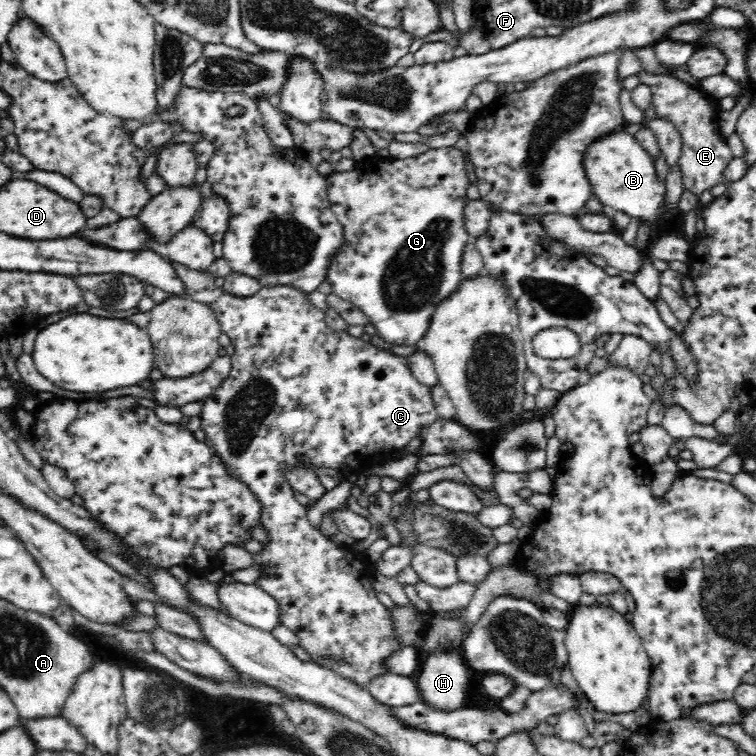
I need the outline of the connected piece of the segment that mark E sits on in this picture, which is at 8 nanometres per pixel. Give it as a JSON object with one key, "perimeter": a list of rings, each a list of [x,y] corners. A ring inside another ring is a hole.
{"perimeter":[[[669,73],[650,75],[650,90],[654,92],[654,110],[658,118],[669,120],[682,137],[679,164],[684,191],[699,197],[704,191],[719,184],[727,184],[724,170],[735,156],[727,141],[722,140],[718,131],[718,114],[722,111],[719,99],[700,87],[694,87]]]}

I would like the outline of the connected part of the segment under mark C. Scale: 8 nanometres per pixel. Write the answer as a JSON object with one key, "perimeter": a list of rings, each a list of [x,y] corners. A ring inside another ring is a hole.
{"perimeter":[[[170,261],[170,263],[174,265],[176,274],[180,277],[180,280],[182,280],[185,286],[186,293],[182,293],[181,296],[202,304],[207,304],[214,311],[218,319],[221,332],[230,338],[232,346],[235,348],[235,353],[231,356],[232,366],[230,374],[226,377],[226,380],[222,381],[220,388],[216,389],[210,398],[206,398],[200,402],[202,405],[202,413],[199,415],[199,420],[202,424],[200,429],[206,433],[205,443],[220,457],[220,461],[224,463],[227,473],[246,484],[247,488],[256,495],[256,498],[262,505],[260,527],[268,533],[270,542],[263,544],[262,550],[253,554],[253,564],[261,566],[263,572],[265,572],[255,582],[255,585],[264,589],[264,592],[267,592],[277,600],[280,607],[279,624],[286,626],[286,628],[289,628],[298,636],[298,644],[310,655],[312,663],[337,672],[342,678],[354,684],[368,688],[368,684],[372,682],[372,678],[387,673],[387,666],[385,666],[386,658],[390,658],[394,652],[402,650],[403,647],[400,645],[400,641],[398,641],[398,637],[396,637],[396,631],[394,631],[394,625],[392,625],[392,613],[390,613],[388,607],[380,603],[380,600],[376,597],[376,591],[370,584],[364,584],[364,586],[362,586],[362,582],[368,582],[368,580],[366,580],[366,578],[364,578],[364,580],[360,578],[362,566],[360,566],[359,556],[357,554],[350,554],[348,550],[342,550],[342,548],[338,546],[338,543],[334,543],[334,541],[330,541],[330,539],[324,537],[319,530],[316,530],[316,528],[310,524],[310,520],[308,520],[308,516],[306,515],[306,507],[297,503],[294,497],[295,490],[292,488],[292,485],[290,485],[290,481],[284,477],[282,470],[302,468],[303,462],[301,462],[301,458],[304,457],[309,467],[332,468],[337,471],[340,471],[340,469],[348,469],[354,472],[356,476],[362,475],[364,470],[376,467],[381,463],[381,458],[384,458],[384,454],[402,449],[425,427],[431,426],[434,422],[439,420],[440,417],[432,399],[431,388],[421,384],[420,381],[416,379],[408,366],[408,359],[406,359],[405,356],[399,356],[392,353],[390,350],[378,348],[372,345],[370,341],[364,341],[358,336],[349,335],[341,328],[334,330],[328,327],[326,325],[324,311],[310,303],[310,299],[306,297],[307,292],[298,290],[292,285],[273,285],[262,286],[261,289],[252,296],[234,296],[226,292],[223,287],[216,286],[214,283],[215,277],[208,271],[192,270],[177,262]]]}

